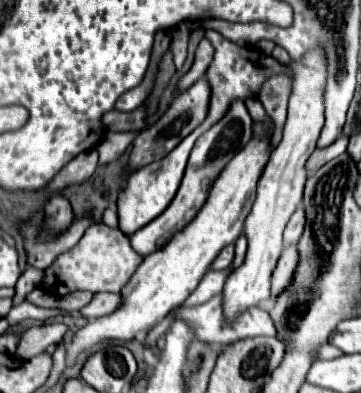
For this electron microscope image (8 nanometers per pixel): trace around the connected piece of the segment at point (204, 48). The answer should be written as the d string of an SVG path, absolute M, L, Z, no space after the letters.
M203 38L203 40L199 42L199 46L197 46L195 62L193 62L191 70L189 70L185 76L181 76L179 82L177 82L179 90L187 90L191 84L195 84L199 78L203 78L203 74L205 74L207 66L211 64L211 60L213 60L213 46L211 46L211 42L207 42L207 40Z

